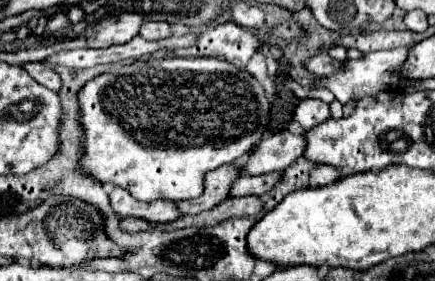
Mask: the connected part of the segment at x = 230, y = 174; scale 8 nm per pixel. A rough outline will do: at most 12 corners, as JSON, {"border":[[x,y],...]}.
{"border":[[222,165],[206,173],[198,199],[178,201],[178,209],[196,215],[230,197],[242,165]]}

